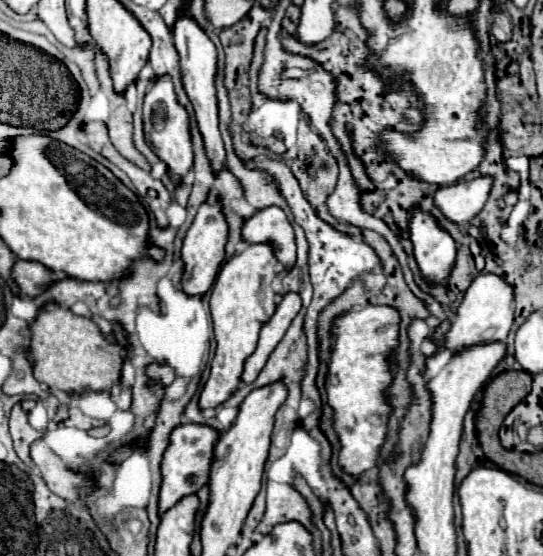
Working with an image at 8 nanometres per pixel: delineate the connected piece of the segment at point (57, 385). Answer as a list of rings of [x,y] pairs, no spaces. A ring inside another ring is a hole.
[[[48,303],[40,309],[38,319],[30,325],[30,347],[34,357],[34,377],[50,389],[76,395],[84,391],[110,391],[122,375],[120,343],[110,343],[90,317],[74,315],[70,309]]]

